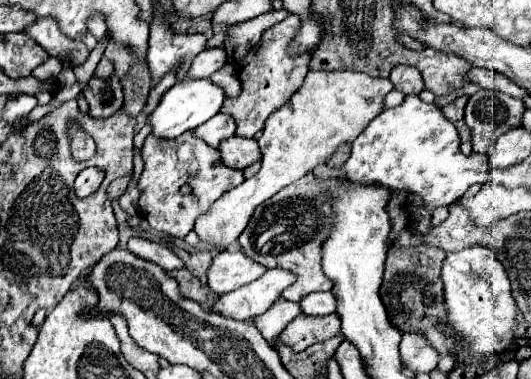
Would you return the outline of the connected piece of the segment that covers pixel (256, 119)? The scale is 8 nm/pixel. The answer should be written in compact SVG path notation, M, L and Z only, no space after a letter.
M288 16L282 22L268 28L256 46L248 50L248 54L240 60L240 66L236 68L236 76L242 84L242 92L236 98L226 98L220 112L230 114L236 120L236 136L242 138L254 138L262 128L266 118L276 112L280 106L284 106L290 96L302 86L304 76L308 74L310 54L302 56L288 56L286 46L296 34L296 26L300 26L298 16Z

